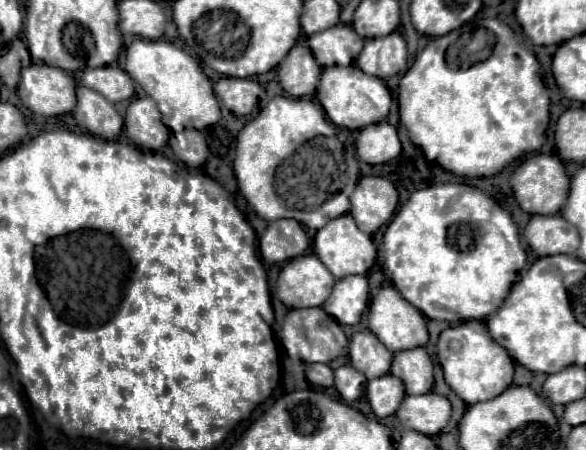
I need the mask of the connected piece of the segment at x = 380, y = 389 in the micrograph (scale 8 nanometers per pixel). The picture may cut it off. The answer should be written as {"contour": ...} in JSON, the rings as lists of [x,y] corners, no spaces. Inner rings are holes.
{"contour":[[[388,373],[384,377],[368,381],[366,395],[368,395],[372,411],[376,413],[376,417],[382,419],[382,417],[396,413],[396,409],[406,393],[404,393],[404,383],[398,377],[392,377]]]}

